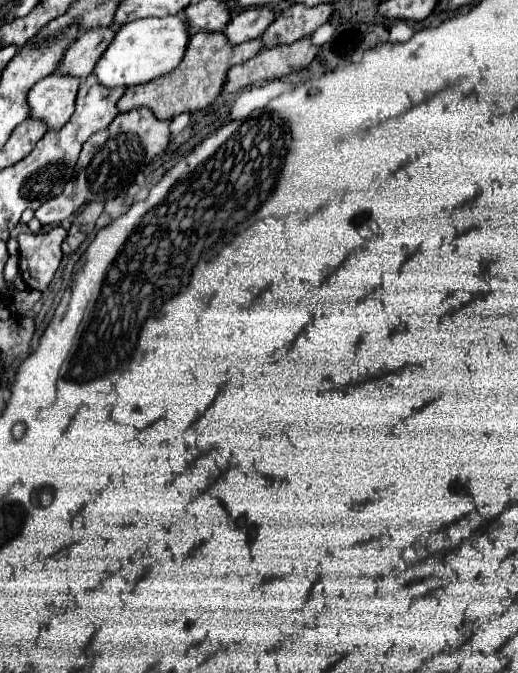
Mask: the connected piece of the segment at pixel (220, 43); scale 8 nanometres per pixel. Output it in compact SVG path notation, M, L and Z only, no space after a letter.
M196 33L190 39L186 53L174 71L170 71L166 77L126 89L126 93L118 101L118 113L126 113L136 107L148 107L148 109L152 109L156 119L172 119L180 113L202 109L220 95L226 71L238 63L248 61L250 57L254 57L260 47L262 47L260 39L246 41L242 45L230 45L222 37L222 33Z

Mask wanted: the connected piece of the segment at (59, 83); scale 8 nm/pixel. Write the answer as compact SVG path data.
M52 73L38 81L26 95L30 117L42 121L48 131L60 131L74 113L78 79Z

